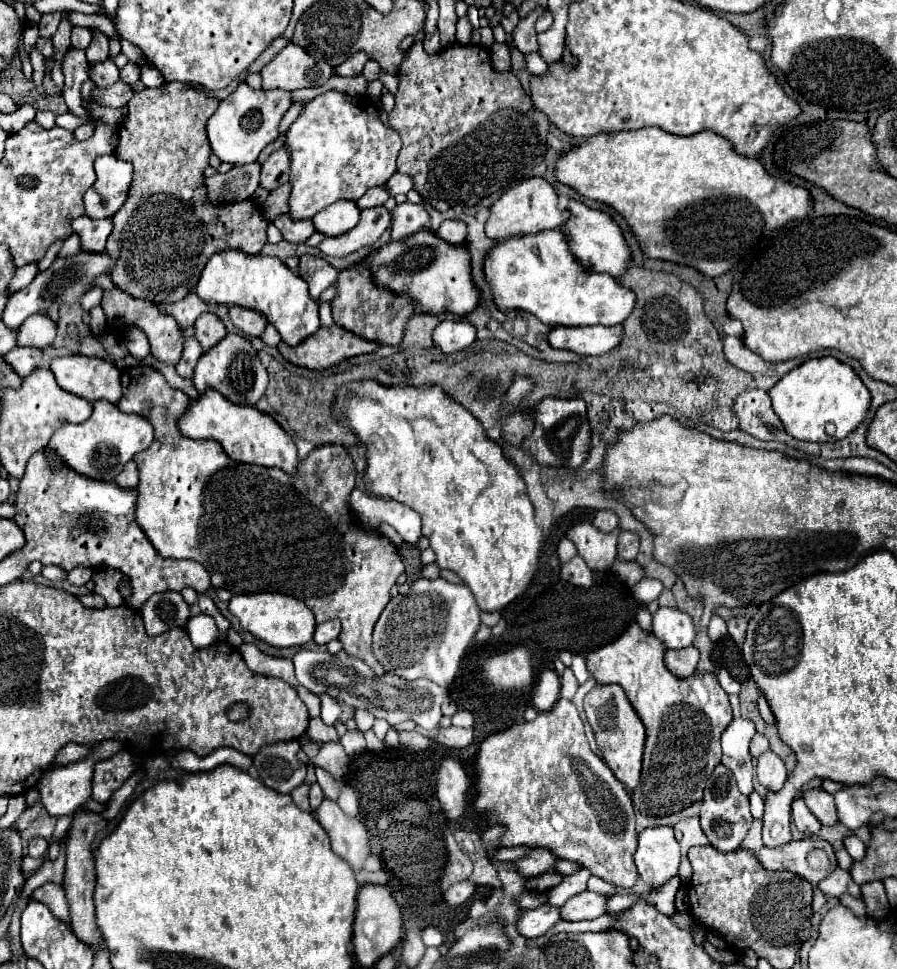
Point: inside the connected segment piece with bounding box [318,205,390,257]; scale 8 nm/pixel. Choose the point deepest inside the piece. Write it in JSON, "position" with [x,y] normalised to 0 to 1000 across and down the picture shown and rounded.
{"position":[418,228]}

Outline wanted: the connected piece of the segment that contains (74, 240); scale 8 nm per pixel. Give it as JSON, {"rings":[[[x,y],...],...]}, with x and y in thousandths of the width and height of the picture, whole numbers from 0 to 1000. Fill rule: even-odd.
{"rings":[[[82,240],[76,249],[71,249],[69,257],[65,259],[65,265],[71,265],[71,263],[74,263],[74,265],[80,265],[80,263],[87,261],[87,257],[89,257],[89,255],[87,255],[87,243]]]}

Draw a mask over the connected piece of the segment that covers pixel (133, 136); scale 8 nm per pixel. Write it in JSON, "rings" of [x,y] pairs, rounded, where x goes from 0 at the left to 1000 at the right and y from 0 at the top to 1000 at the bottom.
{"rings":[[[185,86],[185,92],[161,92],[156,96],[152,96],[145,104],[143,104],[143,119],[140,123],[132,129],[132,139],[134,139],[134,146],[132,146],[132,152],[129,152],[129,162],[136,164],[136,166],[145,166],[149,170],[149,183],[147,183],[147,191],[143,195],[143,205],[140,209],[132,216],[132,220],[125,224],[125,230],[127,230],[127,236],[120,245],[120,251],[118,251],[118,261],[125,265],[127,269],[127,276],[123,278],[123,288],[125,292],[129,292],[132,298],[136,298],[138,302],[152,307],[152,309],[163,309],[163,311],[169,311],[169,313],[196,313],[201,309],[205,309],[214,296],[219,296],[221,292],[221,286],[227,278],[227,273],[232,271],[232,267],[239,263],[239,261],[245,261],[245,259],[254,259],[254,257],[265,257],[265,259],[272,259],[274,263],[288,263],[290,257],[294,255],[297,251],[297,234],[299,230],[292,226],[290,222],[290,214],[283,209],[283,207],[268,207],[268,209],[254,209],[254,212],[247,212],[247,214],[241,214],[236,209],[232,209],[232,203],[230,203],[230,193],[227,193],[227,174],[232,172],[232,160],[234,160],[234,148],[232,148],[232,141],[230,141],[230,125],[239,119],[241,110],[243,110],[243,102],[236,102],[236,100],[230,100],[227,96],[223,96],[221,92],[212,90],[212,88],[203,88],[203,86]]]}

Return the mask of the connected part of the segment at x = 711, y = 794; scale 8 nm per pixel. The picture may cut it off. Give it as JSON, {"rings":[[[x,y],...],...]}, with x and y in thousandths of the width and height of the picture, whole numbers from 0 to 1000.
{"rings":[[[800,789],[798,796],[787,806],[785,825],[783,825],[783,837],[780,837],[780,849],[783,849],[785,862],[792,866],[794,874],[805,878],[805,880],[821,878],[825,874],[825,870],[829,868],[832,860],[836,858],[838,841],[836,841],[834,822],[823,816],[816,796],[812,792],[807,792],[807,789]]]}

